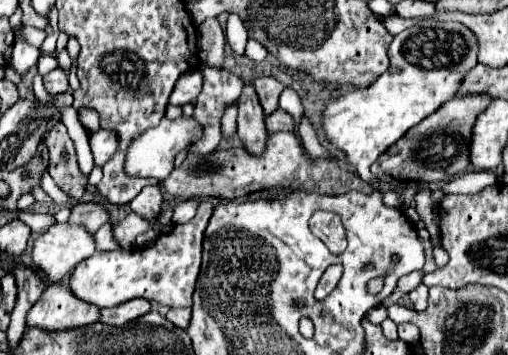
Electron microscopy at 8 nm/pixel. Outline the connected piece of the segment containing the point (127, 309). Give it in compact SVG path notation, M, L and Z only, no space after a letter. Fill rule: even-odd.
M131 299L127 303L121 303L117 307L109 307L101 311L101 321L109 325L125 325L145 313L151 311L151 303L147 299Z

